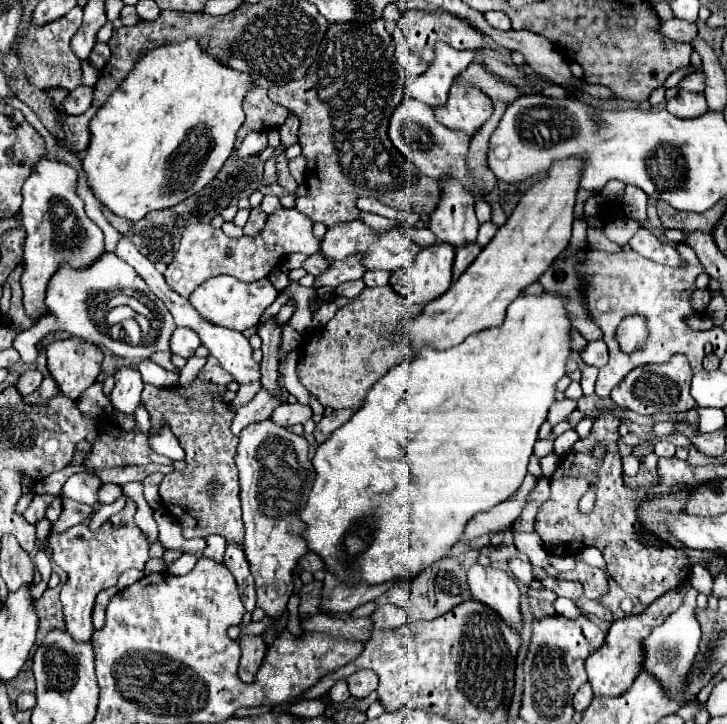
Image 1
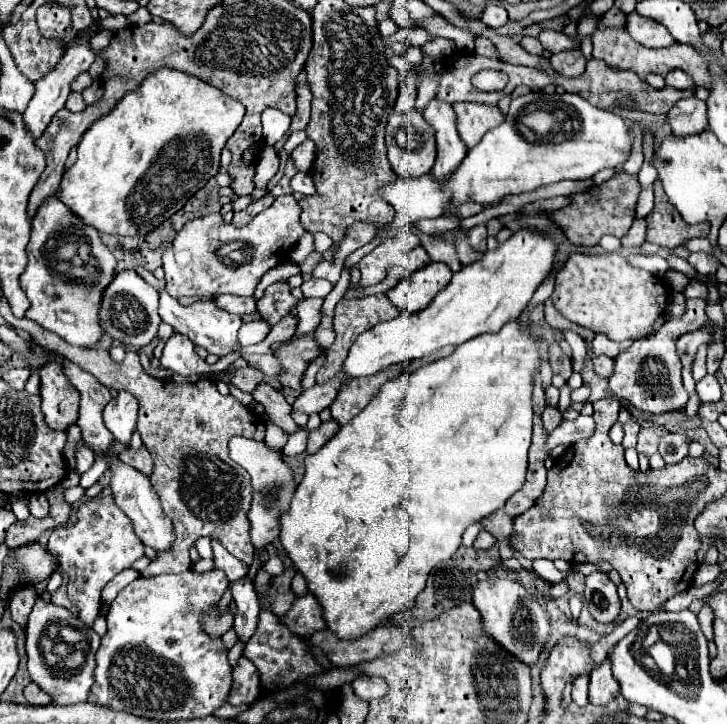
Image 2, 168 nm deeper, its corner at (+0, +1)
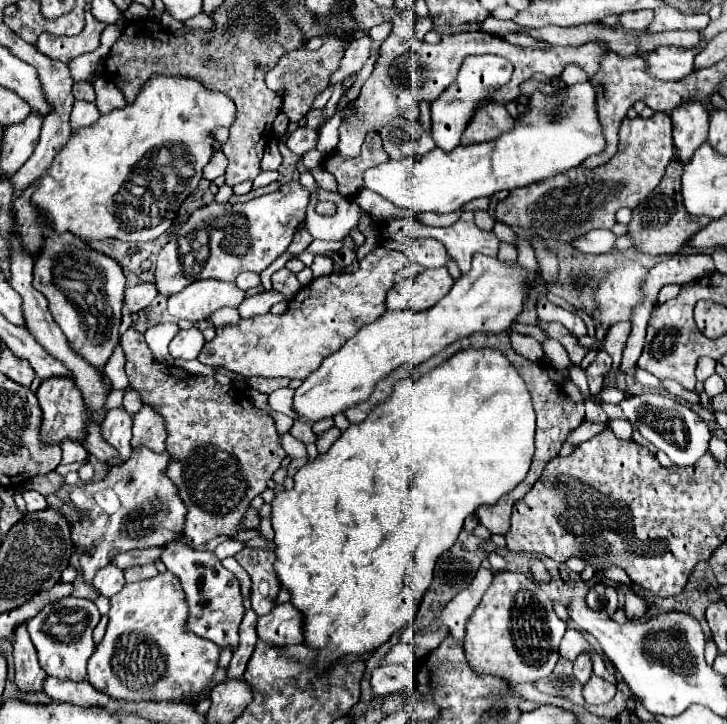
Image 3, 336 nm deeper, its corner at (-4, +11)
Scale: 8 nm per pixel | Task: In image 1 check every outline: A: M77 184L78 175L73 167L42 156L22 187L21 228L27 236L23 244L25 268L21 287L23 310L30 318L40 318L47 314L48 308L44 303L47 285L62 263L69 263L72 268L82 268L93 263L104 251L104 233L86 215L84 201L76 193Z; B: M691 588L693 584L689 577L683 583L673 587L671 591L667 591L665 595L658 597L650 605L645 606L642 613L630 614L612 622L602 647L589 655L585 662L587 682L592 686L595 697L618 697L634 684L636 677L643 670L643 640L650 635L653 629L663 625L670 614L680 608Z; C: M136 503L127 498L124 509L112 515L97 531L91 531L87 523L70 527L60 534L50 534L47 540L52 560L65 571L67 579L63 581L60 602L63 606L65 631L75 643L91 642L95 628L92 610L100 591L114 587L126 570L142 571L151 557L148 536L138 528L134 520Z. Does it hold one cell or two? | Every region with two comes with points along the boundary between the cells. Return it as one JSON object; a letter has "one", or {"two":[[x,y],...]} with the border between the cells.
{"A":"one","B":"one","C":"one"}

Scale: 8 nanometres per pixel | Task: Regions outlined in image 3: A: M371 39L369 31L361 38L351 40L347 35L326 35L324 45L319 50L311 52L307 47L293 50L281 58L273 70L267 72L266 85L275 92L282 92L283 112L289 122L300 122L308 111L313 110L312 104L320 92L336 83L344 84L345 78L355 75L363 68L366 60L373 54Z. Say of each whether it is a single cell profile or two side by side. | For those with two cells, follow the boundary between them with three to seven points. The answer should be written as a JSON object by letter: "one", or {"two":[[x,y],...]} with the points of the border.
{"A":{"two":[[350,40],[343,51],[338,67],[329,77],[329,84],[331,86]]}}

